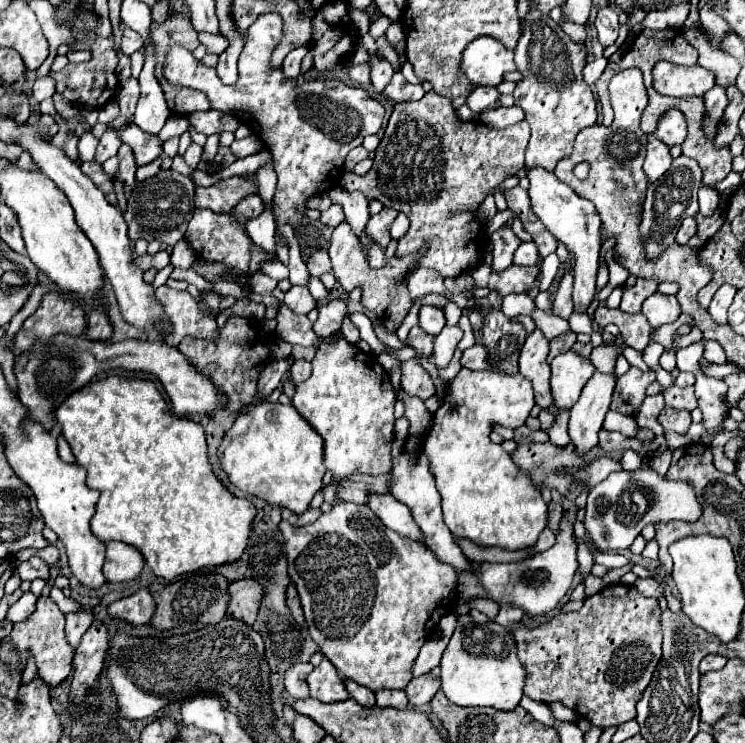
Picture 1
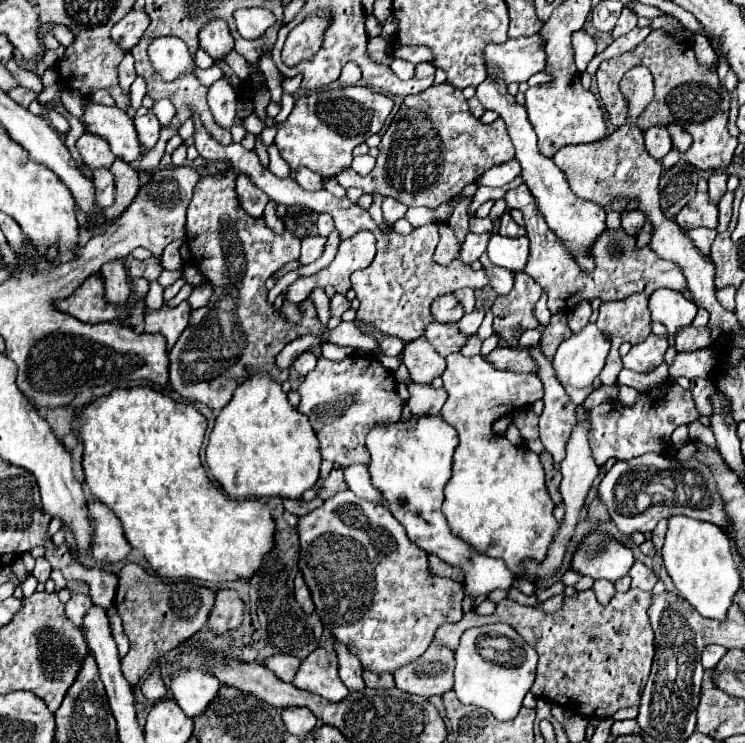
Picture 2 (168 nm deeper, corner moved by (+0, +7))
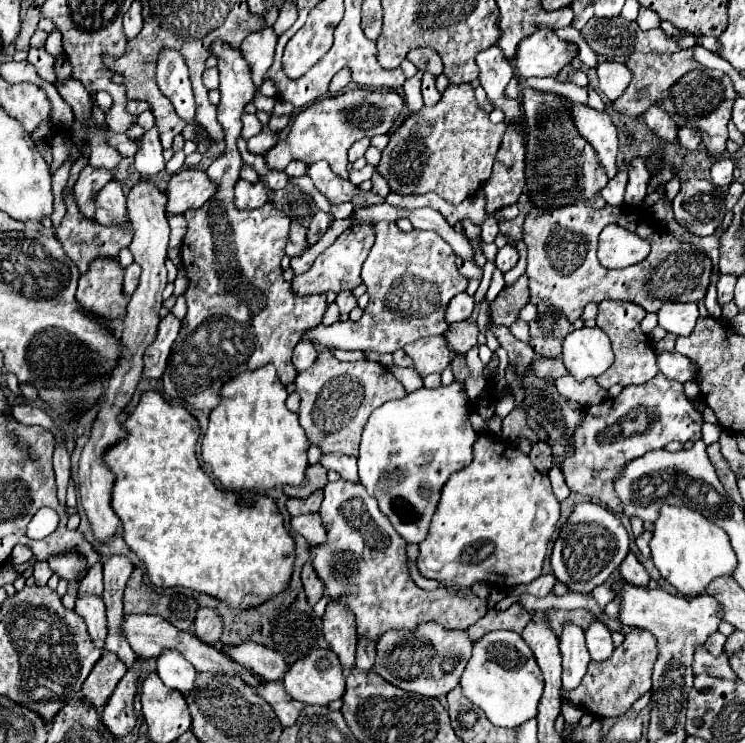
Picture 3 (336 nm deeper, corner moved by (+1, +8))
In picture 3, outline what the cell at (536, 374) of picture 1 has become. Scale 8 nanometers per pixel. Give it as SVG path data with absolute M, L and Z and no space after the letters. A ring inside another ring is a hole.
M660 373L642 385L624 387L624 391L616 399L606 399L606 403L588 407L582 423L576 427L574 435L568 441L572 447L572 453L566 455L558 467L562 469L566 483L574 493L592 497L592 499L604 503L610 511L620 513L622 507L612 489L612 479L624 467L624 463L628 463L630 459L642 457L644 453L648 453L652 449L664 449L666 443L670 443L670 441L680 441L680 443L684 443L688 439L698 441L702 437L700 427L702 427L702 415L696 411L692 401L684 395L684 385L678 381L670 381Z

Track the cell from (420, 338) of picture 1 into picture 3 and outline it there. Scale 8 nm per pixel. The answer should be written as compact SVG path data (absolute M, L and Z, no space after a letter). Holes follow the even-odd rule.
M460 321L448 327L444 339L452 353L466 353L470 347L476 345L476 335L478 335L476 325L472 325L470 321Z

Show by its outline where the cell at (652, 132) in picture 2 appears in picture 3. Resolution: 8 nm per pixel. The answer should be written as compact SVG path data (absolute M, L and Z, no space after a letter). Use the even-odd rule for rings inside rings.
M656 105L652 109L648 109L644 113L644 123L662 141L668 141L668 143L674 143L676 141L676 129L678 127L672 121L672 117L668 117L668 113L664 113L664 109L658 109Z

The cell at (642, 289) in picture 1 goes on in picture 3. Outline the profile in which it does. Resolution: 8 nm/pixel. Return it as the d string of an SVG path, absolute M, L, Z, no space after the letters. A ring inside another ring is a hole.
M586 203L540 209L532 207L526 213L524 225L524 243L528 247L528 267L526 277L530 281L530 303L538 305L546 301L556 311L576 321L582 315L586 303L600 303L604 299L622 299L642 305L646 311L658 311L664 301L702 301L710 285L712 263L706 253L680 243L666 229L652 227L652 215L642 213L640 207L602 207L594 209ZM616 223L628 231L640 231L640 237L650 243L650 255L632 267L624 269L606 269L598 263L596 245L600 231Z

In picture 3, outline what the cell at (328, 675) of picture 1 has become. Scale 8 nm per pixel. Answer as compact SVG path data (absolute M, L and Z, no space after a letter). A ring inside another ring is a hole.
M316 649L296 661L284 675L286 693L306 705L328 705L344 695L344 673L336 653Z

